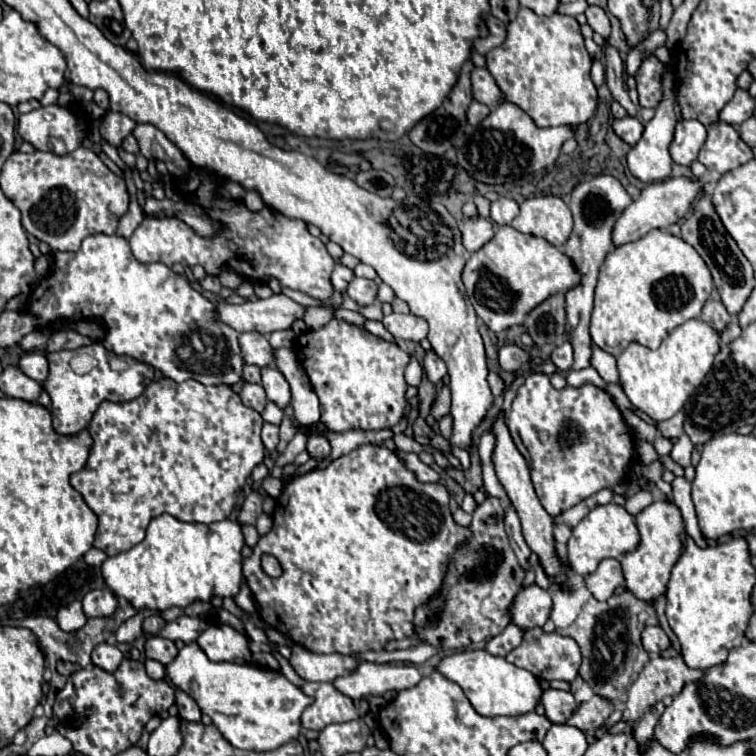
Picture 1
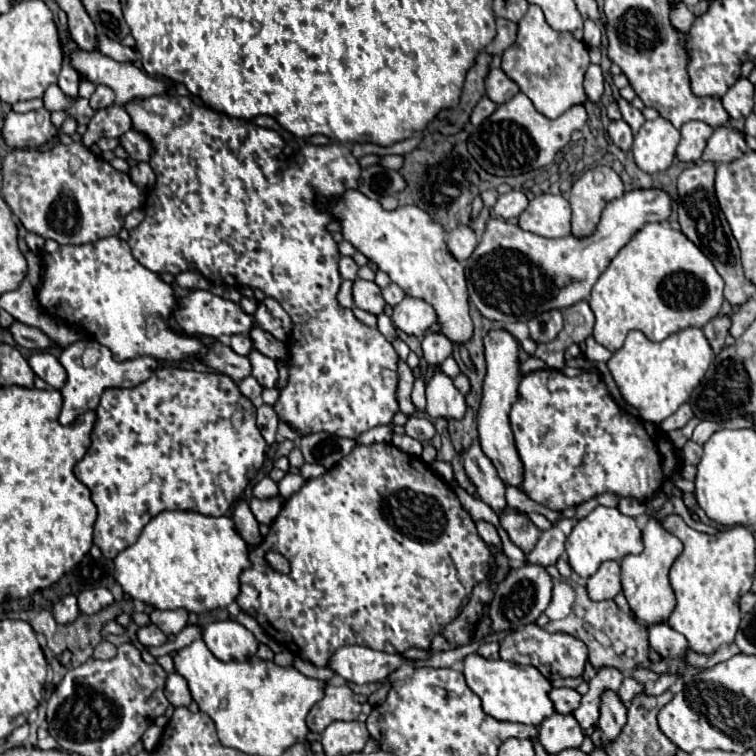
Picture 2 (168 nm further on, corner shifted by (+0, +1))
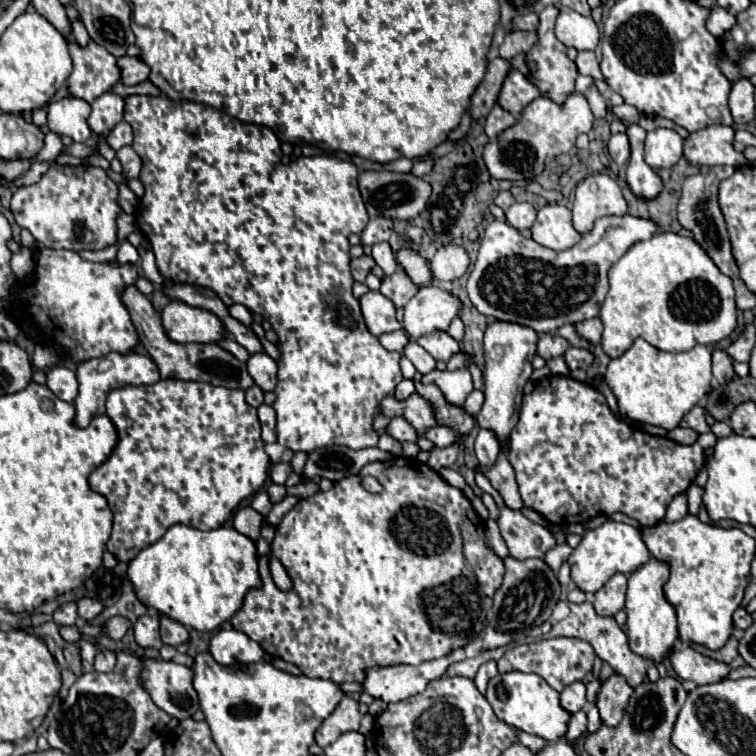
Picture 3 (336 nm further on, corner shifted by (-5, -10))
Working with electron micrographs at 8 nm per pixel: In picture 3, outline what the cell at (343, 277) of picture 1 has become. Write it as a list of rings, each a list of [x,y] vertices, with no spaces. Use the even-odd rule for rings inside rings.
[[[362,254],[360,258],[354,258],[354,260],[352,260],[352,276],[354,276],[354,280],[364,282],[366,274],[368,274],[374,266],[376,266],[376,262],[374,262],[374,258],[372,258],[372,256]]]

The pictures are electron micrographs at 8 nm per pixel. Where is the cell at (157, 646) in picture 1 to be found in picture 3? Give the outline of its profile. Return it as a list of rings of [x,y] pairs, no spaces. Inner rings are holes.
[[[140,616],[134,622],[134,636],[142,648],[160,648],[160,632],[158,632],[158,616]]]

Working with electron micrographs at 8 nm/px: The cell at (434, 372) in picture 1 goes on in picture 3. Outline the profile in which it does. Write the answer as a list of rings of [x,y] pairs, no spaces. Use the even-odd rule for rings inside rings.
[[[430,332],[416,340],[426,352],[430,352],[436,360],[448,362],[452,354],[460,350],[460,344],[448,332]]]

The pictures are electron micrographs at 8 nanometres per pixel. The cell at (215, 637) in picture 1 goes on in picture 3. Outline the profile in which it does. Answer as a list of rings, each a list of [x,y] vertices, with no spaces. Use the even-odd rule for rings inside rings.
[[[218,630],[210,640],[210,654],[218,664],[250,664],[264,658],[264,650],[254,640],[248,640],[244,632]]]

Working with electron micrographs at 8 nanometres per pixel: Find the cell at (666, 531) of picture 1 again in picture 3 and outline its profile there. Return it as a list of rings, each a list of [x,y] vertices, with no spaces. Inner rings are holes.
[[[650,558],[642,568],[628,576],[628,592],[626,592],[626,614],[628,614],[628,644],[630,650],[642,658],[652,660],[654,664],[662,662],[670,656],[674,642],[678,640],[676,628],[676,610],[666,602],[662,586],[668,580],[668,564]]]

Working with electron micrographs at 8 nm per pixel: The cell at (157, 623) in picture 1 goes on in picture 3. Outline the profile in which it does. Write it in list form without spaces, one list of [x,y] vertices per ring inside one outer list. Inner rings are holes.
[[[160,616],[160,634],[162,634],[162,642],[170,646],[178,646],[190,640],[188,628],[168,616]]]

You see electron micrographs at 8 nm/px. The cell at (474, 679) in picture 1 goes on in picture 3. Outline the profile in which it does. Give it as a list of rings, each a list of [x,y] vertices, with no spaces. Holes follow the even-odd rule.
[[[524,672],[498,674],[488,684],[486,700],[492,704],[494,714],[500,720],[504,720],[508,726],[514,726],[518,730],[524,730],[528,734],[544,738],[546,742],[564,738],[564,734],[568,730],[570,712],[566,712],[560,706],[560,694],[542,676],[524,674]]]

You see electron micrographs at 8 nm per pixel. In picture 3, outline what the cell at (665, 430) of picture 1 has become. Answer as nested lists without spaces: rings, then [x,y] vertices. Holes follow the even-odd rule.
[[[694,406],[694,408],[682,418],[680,426],[684,426],[684,428],[692,428],[692,430],[696,430],[696,432],[700,432],[700,434],[702,434],[702,432],[708,432],[710,426],[708,426],[704,414],[706,414],[706,410],[704,410],[702,406]]]

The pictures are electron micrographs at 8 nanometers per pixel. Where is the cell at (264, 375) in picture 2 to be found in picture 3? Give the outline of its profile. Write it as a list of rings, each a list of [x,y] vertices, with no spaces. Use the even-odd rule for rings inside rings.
[[[256,352],[250,354],[250,358],[246,360],[248,366],[248,374],[252,376],[252,380],[264,390],[270,392],[276,388],[276,360],[272,360],[266,352]]]

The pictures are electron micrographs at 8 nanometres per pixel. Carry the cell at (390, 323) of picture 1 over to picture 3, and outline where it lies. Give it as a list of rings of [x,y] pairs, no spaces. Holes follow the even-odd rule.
[[[426,286],[404,306],[402,326],[410,338],[420,338],[434,330],[448,330],[450,322],[460,314],[462,302],[442,286]]]

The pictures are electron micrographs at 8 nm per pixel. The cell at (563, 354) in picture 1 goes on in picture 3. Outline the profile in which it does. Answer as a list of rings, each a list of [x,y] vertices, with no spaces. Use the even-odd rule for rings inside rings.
[[[568,348],[568,352],[564,354],[564,360],[566,360],[566,366],[570,370],[576,370],[576,368],[588,368],[594,360],[594,354],[590,350],[584,350],[584,348]]]

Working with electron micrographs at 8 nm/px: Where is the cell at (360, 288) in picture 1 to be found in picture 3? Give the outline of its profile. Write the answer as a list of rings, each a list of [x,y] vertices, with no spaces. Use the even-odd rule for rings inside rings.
[[[368,292],[360,298],[362,314],[368,326],[368,332],[372,336],[380,336],[386,332],[394,332],[402,328],[402,324],[396,320],[396,308],[390,298],[386,298],[380,292]]]

